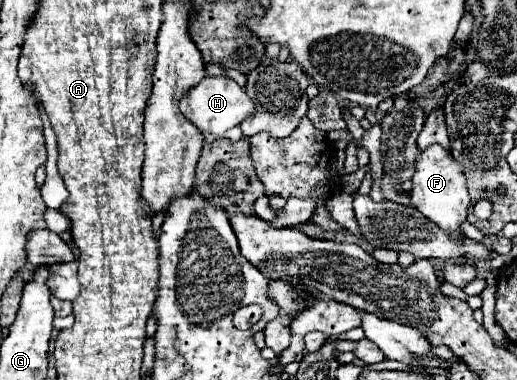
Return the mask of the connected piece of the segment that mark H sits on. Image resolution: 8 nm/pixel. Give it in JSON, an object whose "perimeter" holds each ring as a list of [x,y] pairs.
{"perimeter":[[[222,76],[222,78],[204,78],[198,86],[194,86],[180,100],[180,110],[202,134],[212,134],[218,140],[224,138],[224,134],[230,128],[240,126],[246,118],[250,118],[254,114],[254,104],[232,78]]]}

